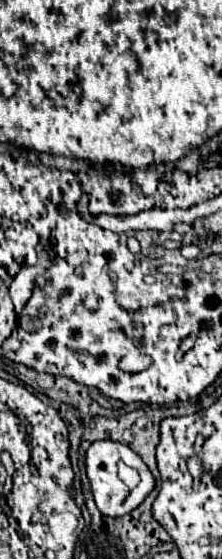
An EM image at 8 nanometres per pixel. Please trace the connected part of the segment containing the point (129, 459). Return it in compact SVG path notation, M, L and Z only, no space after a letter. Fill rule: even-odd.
M105 439L105 441L95 441L89 451L87 451L87 477L89 477L89 483L91 483L91 491L93 491L93 497L95 497L95 503L99 507L99 511L103 515L109 515L109 517L121 517L121 515L127 515L131 513L133 509L137 509L145 497L151 493L151 489L155 487L155 479L149 471L149 467L143 463L143 459L125 443L119 443L119 441L111 441L111 439ZM123 461L125 465L133 467L139 471L141 475L141 481L135 489L129 489L117 475L117 463Z

